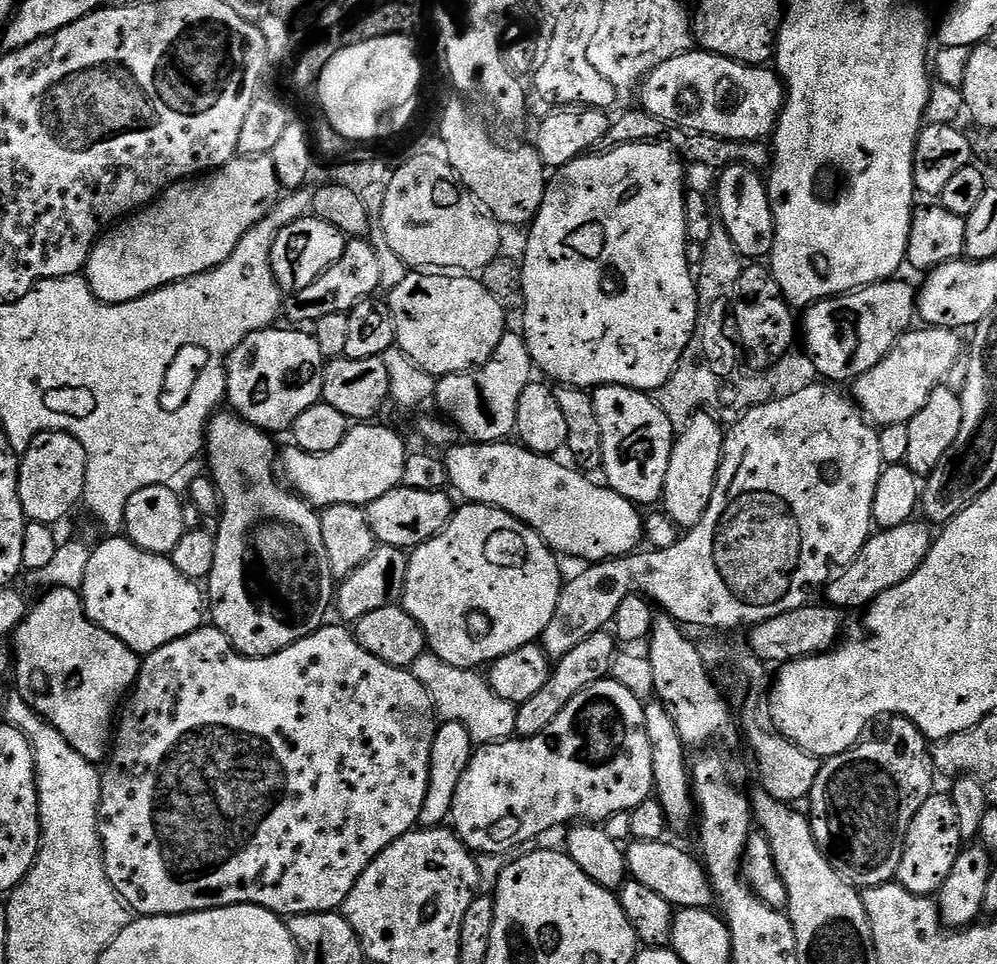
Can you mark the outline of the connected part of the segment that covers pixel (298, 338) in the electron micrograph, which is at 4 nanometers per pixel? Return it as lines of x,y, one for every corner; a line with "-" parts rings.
280,327
250,334
226,357
226,400
232,403
231,411
269,434
287,433
302,410
321,403
326,363
312,334

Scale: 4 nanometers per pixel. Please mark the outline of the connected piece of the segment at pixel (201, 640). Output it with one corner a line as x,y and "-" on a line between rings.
329,623
316,632
310,633
306,638
286,646
286,650
273,656
255,658
242,656
215,626
201,626
196,631
186,634
158,650
149,652
143,657
140,673
127,697
126,707
119,717
118,727
114,732
114,743
100,778
100,841
104,847
106,874
116,893
120,895
121,900
128,905
133,913
140,916
185,916
191,912
205,912
211,908
225,908
235,904
257,904
258,907
270,910
281,918
310,914
311,912
334,912
343,905
345,898
350,894
350,890
354,890
354,882
358,882
362,870
366,870
366,866
370,866
370,862
374,862
374,858
378,858
378,854
382,854
382,850
386,850
386,846
390,846
395,840
405,836
417,825
427,792
429,760
438,727
438,717
430,694
422,686
422,682
418,682
418,678
412,676
409,669
395,668
378,658
374,658
369,652
362,650
362,646
356,641
355,635
349,629
347,632
346,629
339,628
339,626
344,627
339,623
336,623
337,625
331,624

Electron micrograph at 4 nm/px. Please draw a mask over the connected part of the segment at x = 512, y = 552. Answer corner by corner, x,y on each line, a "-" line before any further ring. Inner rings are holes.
485,504
461,505
437,536
411,549
402,606
422,626
428,648
442,662
476,670
502,658
502,654
510,654
510,650
539,641
546,626
550,626
550,618
554,618
562,579
557,557
533,528

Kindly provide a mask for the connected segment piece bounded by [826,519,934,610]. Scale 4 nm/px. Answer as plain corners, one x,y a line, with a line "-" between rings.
911,519
893,528
873,531
848,567
839,574
833,575
828,581
826,585
827,603
841,610
849,610
848,608
864,610
873,600
886,594
886,590
906,582
906,578
910,578
910,574
914,574
918,566
922,566
926,554
932,549
934,539
933,529
927,523
916,523
915,519

